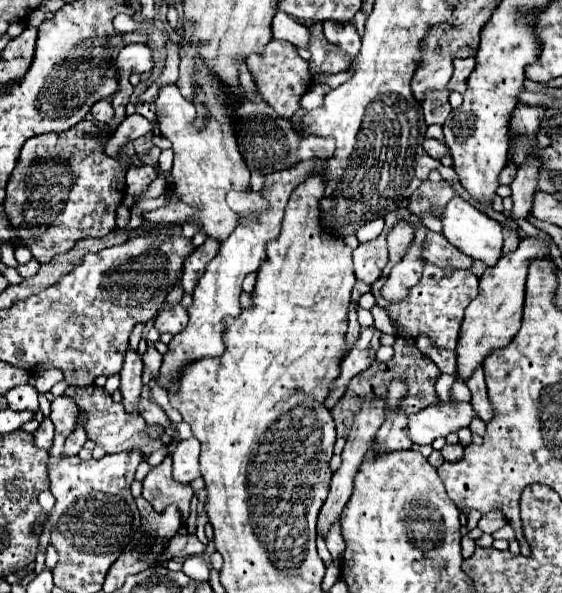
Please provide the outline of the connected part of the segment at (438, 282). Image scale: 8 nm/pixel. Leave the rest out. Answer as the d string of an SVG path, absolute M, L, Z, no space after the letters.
M425 263L425 271L423 277L419 279L419 283L415 287L409 289L407 301L399 301L399 303L391 303L391 301L383 301L381 295L381 287L385 283L385 275L373 283L373 297L377 299L377 303L381 307L387 309L389 317L403 327L405 331L409 331L415 339L419 333L425 333L431 337L431 341L437 347L443 349L455 349L457 337L459 337L459 329L461 329L461 321L463 321L463 311L469 305L471 299L477 297L477 285L479 279L471 273L471 271L453 271L451 269L439 269L431 263Z

